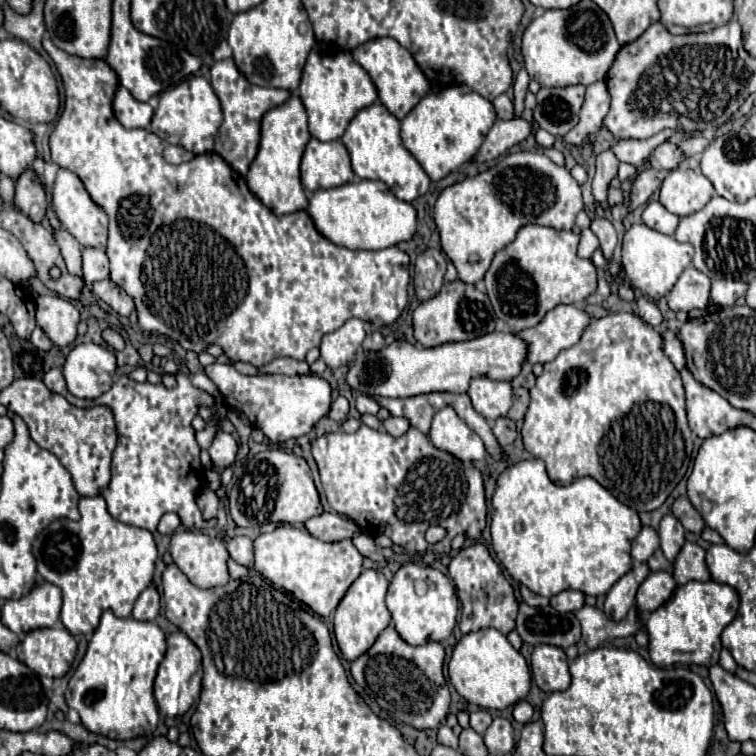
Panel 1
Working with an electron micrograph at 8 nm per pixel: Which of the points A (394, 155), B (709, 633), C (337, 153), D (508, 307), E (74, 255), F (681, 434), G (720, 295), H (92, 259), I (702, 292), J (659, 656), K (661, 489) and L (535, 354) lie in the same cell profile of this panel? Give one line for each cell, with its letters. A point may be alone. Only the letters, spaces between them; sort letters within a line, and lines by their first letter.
A
B J
C
D
E
F K
G
H
I
L

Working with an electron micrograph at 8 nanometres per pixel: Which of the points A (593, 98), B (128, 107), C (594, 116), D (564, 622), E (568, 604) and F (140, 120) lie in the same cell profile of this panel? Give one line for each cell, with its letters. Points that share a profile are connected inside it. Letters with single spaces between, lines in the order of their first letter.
A C
B F
D
E

